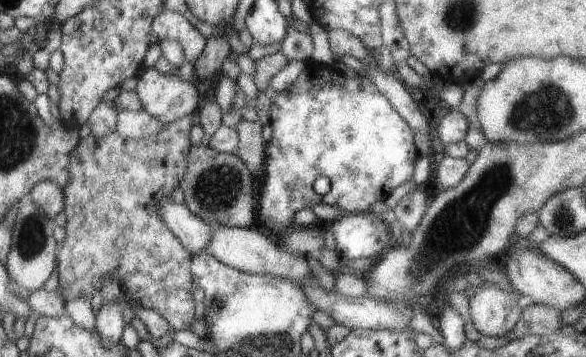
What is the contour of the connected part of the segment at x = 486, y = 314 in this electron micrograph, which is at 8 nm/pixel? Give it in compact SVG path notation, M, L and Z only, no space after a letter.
M481 280L470 298L470 319L481 335L506 337L520 321L516 295Z

